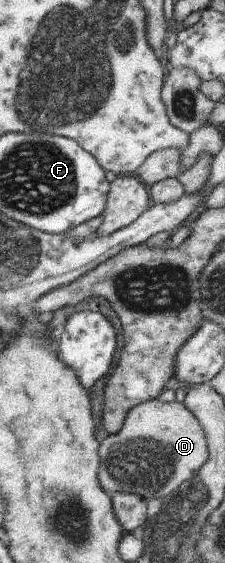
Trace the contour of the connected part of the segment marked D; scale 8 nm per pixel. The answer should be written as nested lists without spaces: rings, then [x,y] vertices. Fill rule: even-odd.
[[[155,398],[135,406],[130,411],[121,432],[110,434],[103,440],[101,449],[103,465],[102,484],[111,495],[119,492],[139,494],[145,499],[159,498],[161,501],[173,495],[184,483],[196,479],[197,471],[209,461],[209,441],[198,416],[185,403],[165,402]]]

